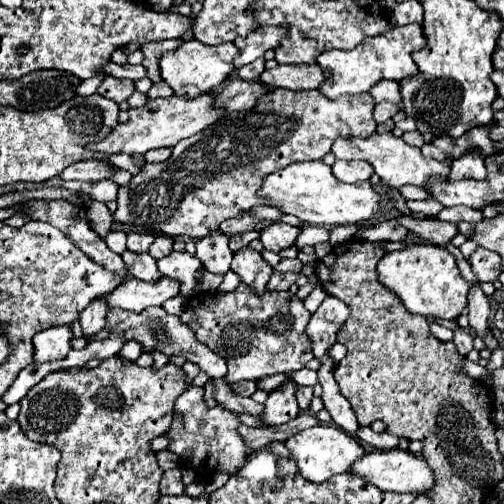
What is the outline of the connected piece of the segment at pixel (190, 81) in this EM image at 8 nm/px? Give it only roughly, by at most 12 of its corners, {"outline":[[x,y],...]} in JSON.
{"outline":[[184,40],[158,66],[174,94],[216,90],[236,46]]}

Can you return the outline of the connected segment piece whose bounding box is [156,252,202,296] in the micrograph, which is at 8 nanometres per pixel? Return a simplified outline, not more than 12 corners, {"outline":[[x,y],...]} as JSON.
{"outline":[[188,252],[160,258],[162,276],[182,284],[182,296],[194,294],[202,262]]}

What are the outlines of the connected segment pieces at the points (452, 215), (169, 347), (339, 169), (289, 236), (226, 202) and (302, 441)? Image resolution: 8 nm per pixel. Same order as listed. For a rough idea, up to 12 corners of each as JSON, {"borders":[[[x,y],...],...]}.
{"borders":[[[468,206],[444,208],[438,214],[442,222],[474,224],[482,220],[480,210]],[[152,306],[110,308],[106,328],[146,352],[182,356],[210,378],[224,358],[198,342],[178,316]],[[344,162],[332,174],[346,184],[368,180],[374,174],[368,162]],[[276,222],[262,230],[266,250],[294,246],[298,226]],[[270,90],[118,192],[114,220],[208,236],[262,178],[376,132],[370,94]],[[332,424],[286,438],[314,484],[350,472],[364,448]]]}

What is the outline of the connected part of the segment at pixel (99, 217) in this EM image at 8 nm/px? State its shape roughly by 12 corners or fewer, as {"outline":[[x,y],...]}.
{"outline":[[92,200],[86,216],[104,238],[112,226],[106,204]]}

